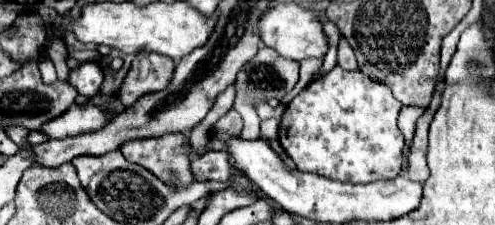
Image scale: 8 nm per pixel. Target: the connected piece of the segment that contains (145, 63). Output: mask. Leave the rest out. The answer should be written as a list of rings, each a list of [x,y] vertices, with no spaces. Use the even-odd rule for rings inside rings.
[[[140,53],[134,57],[134,65],[124,77],[120,89],[124,107],[136,103],[136,99],[150,91],[160,91],[168,85],[174,73],[174,61],[170,57],[158,53]]]

